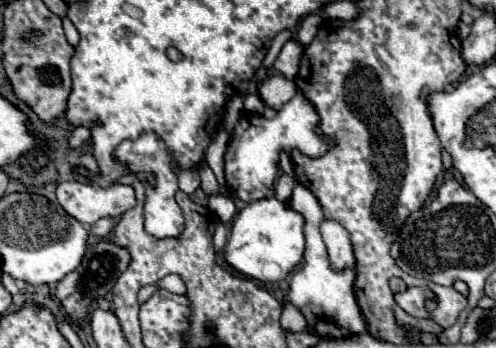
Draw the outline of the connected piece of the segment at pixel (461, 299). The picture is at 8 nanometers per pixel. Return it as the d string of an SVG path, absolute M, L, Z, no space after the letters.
M437 286L438 302L431 302L431 320L437 322L437 307L439 307L439 324L449 328L455 324L459 312L467 306L467 298L449 286Z

